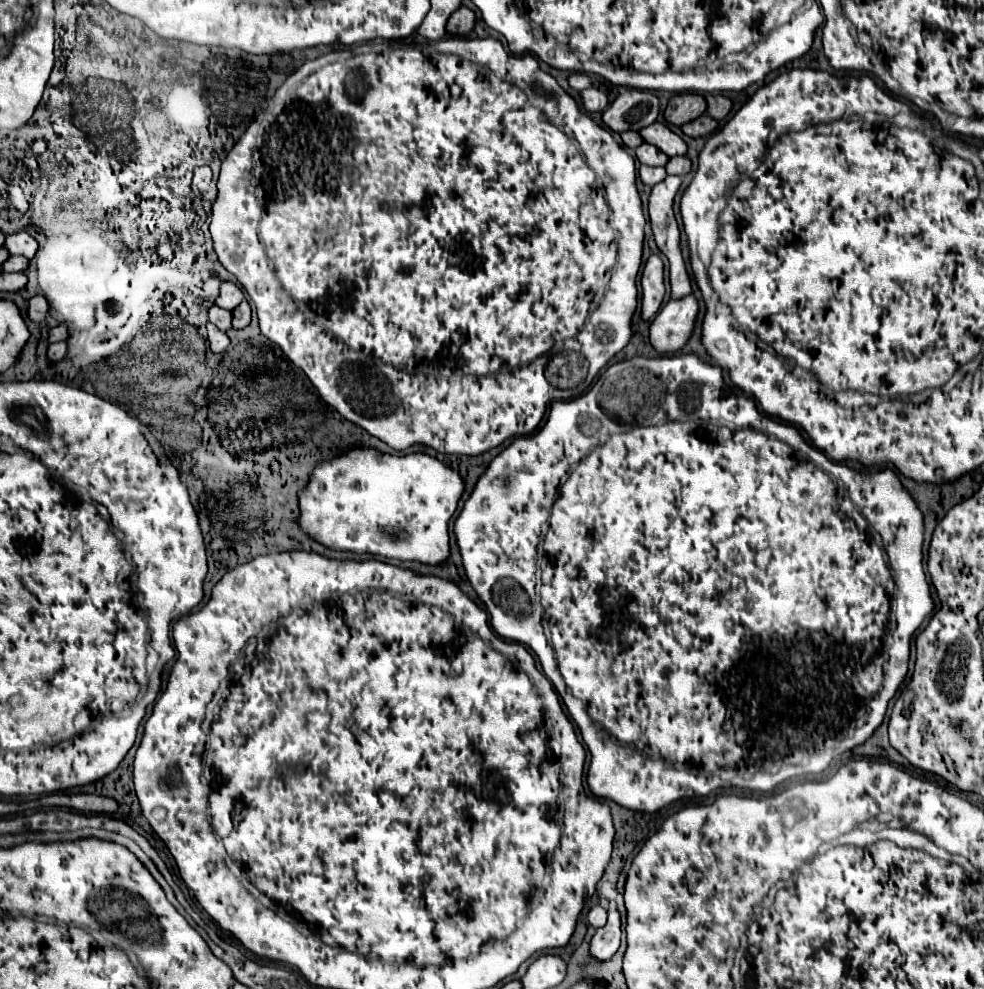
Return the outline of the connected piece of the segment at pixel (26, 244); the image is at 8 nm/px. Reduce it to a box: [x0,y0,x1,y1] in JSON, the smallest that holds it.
[4,231,38,259]

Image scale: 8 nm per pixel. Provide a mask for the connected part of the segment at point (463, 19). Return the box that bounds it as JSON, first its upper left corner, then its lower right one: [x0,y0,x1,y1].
[446,7,476,35]

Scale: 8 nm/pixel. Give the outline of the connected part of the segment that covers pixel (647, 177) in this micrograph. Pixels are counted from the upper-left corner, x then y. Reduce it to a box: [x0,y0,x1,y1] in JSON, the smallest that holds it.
[640,165,666,185]

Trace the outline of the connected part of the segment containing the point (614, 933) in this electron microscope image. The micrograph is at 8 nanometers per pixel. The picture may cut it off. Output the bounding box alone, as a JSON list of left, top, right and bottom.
[590,909,622,961]

